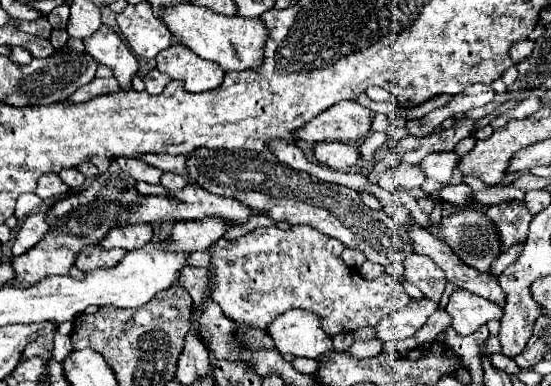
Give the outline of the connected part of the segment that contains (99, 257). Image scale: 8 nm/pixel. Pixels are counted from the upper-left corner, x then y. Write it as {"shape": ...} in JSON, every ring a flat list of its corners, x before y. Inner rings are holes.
{"shape":[[99,244,97,246,89,246,85,250,81,250,81,254,77,256,75,266,83,272,93,272,97,268,115,268,123,258,125,258,125,250,115,248,115,250,103,250]]}

